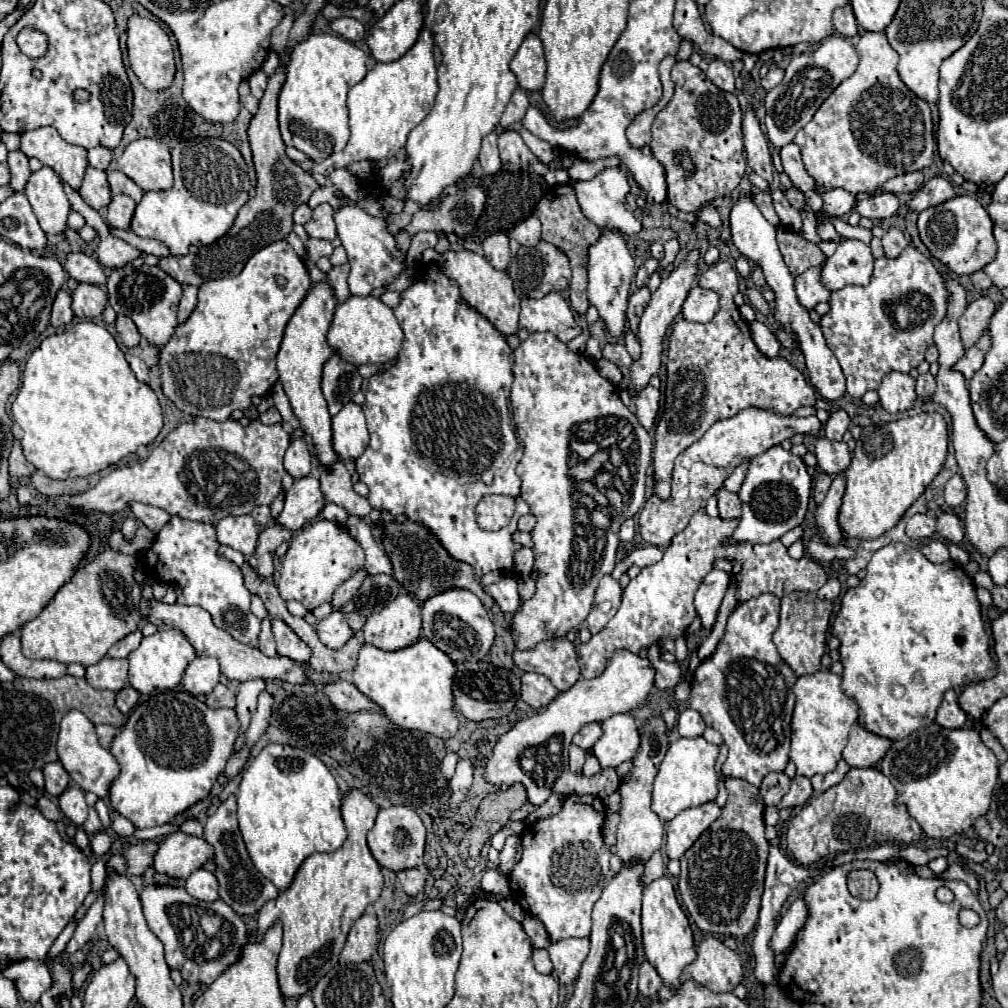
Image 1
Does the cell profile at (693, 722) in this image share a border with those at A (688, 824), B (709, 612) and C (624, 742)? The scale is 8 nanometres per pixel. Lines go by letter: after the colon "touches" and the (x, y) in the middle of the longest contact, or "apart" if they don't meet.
A: apart
B: apart
C: apart

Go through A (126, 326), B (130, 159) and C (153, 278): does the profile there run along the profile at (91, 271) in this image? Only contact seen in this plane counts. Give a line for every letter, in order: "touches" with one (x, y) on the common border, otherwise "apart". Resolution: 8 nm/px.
A: apart
B: apart
C: touches (106, 279)

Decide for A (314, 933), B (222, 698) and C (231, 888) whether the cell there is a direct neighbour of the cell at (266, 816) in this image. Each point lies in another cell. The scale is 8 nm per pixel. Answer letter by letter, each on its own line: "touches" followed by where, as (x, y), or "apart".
A: touches (322, 851)
B: apart
C: touches (248, 851)

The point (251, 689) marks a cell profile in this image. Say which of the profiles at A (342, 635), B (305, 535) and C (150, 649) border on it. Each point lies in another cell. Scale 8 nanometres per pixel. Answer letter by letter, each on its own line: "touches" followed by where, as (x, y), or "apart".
A: apart
B: apart
C: apart

